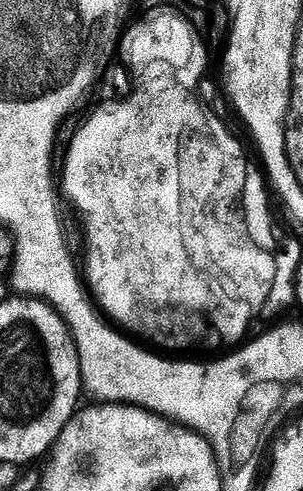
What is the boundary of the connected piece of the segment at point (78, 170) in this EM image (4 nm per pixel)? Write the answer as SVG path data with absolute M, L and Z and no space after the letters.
M181 86L149 94L143 92L139 97L133 98L133 102L125 102L125 106L108 106L101 110L99 117L93 118L93 122L89 122L89 126L85 126L81 134L77 134L77 142L73 142L64 168L65 184L69 194L72 194L73 209L78 215L81 213L81 218L85 221L85 238L89 241L87 286L96 305L122 331L133 336L142 334L146 343L154 342L149 344L162 346L157 348L165 352L173 352L169 350L176 346L193 346L196 342L202 342L205 346L236 347L242 341L240 338L248 332L253 317L257 313L260 315L269 303L267 295L275 284L275 260L269 248L261 247L253 239L253 234L241 215L241 197L249 182L249 162L245 159L245 150L241 147L240 140L225 125L223 118L209 118L209 114L205 114L205 110L201 110L201 106L197 106L197 102L193 102L193 97Z

